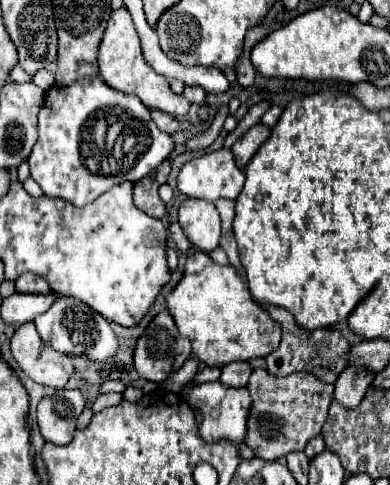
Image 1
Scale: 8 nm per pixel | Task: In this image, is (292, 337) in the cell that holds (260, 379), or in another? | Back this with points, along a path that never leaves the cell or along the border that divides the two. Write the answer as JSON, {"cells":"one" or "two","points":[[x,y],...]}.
{"cells":"two","points":[[267,369],[267,372],[270,372],[273,376],[280,377],[288,376],[295,372],[310,372],[319,380],[334,385]]}

